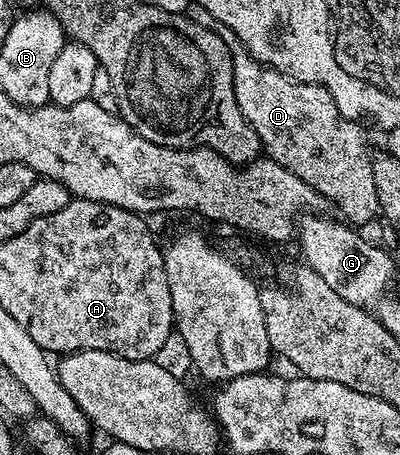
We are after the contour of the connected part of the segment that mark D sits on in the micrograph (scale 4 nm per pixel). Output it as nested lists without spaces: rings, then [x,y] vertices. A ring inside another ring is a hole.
[[[236,44],[231,51],[233,59],[233,91],[237,95],[237,107],[245,115],[253,131],[259,136],[262,152],[271,160],[281,163],[285,171],[293,171],[297,179],[309,183],[313,191],[319,193],[324,202],[332,201],[340,209],[342,220],[355,227],[364,227],[374,217],[380,216],[377,203],[377,186],[373,183],[372,150],[367,150],[367,137],[363,134],[364,126],[358,121],[349,121],[337,111],[333,95],[320,85],[310,85],[304,81],[294,81],[270,69],[257,60],[244,45]]]

